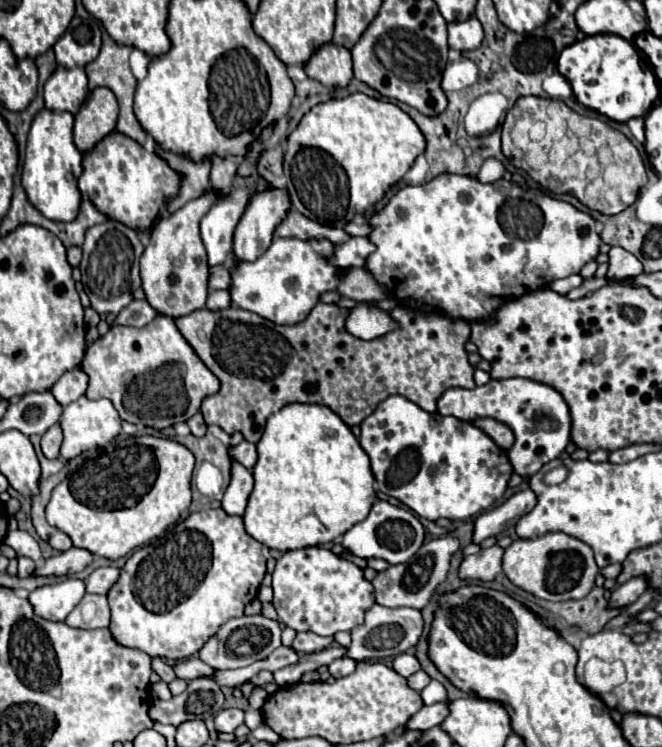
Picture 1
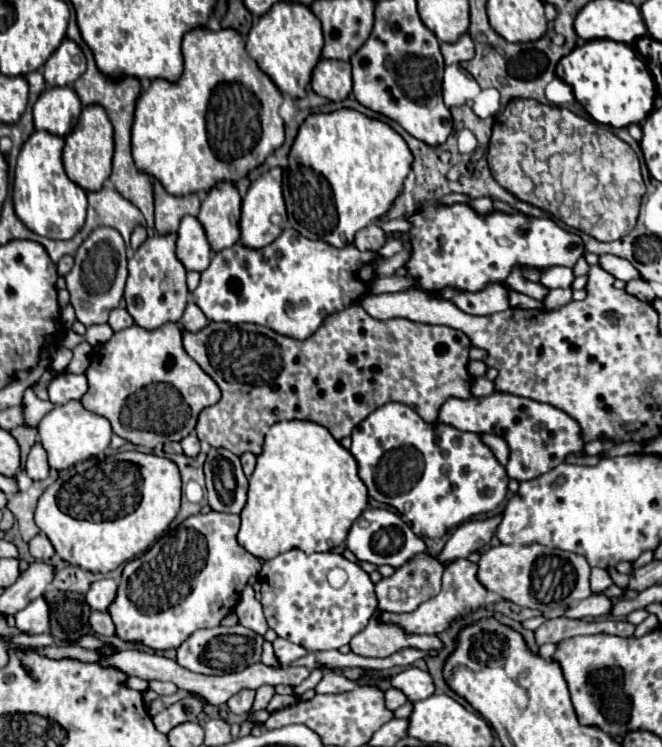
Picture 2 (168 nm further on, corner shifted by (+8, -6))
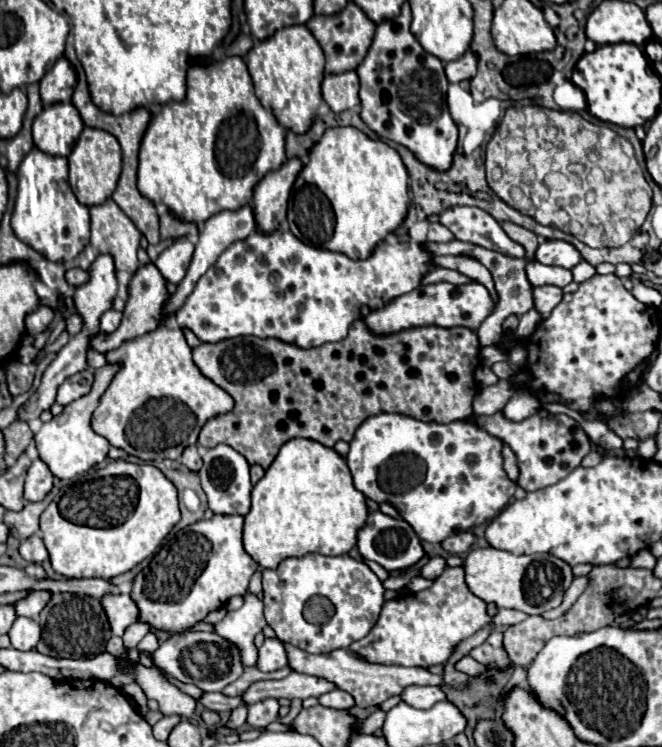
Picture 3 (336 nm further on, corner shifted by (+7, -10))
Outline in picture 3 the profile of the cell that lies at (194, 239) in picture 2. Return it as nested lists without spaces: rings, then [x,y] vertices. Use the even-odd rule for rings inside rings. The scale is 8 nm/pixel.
[[[182,236],[178,240],[174,240],[174,244],[170,248],[166,248],[158,260],[156,260],[156,266],[160,268],[162,276],[168,280],[168,282],[182,282],[182,278],[186,276],[188,272],[188,266],[190,266],[190,260],[192,260],[192,254],[194,254],[194,244]]]

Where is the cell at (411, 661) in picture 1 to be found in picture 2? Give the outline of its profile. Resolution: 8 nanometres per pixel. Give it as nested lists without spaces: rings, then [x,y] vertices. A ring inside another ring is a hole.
[[[405,668],[391,676],[391,686],[397,688],[407,696],[409,702],[419,702],[429,698],[435,692],[433,678],[429,672],[423,672],[419,668]]]

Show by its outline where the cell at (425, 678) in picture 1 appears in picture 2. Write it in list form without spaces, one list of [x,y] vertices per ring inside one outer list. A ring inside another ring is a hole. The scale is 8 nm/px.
[[[389,688],[385,690],[385,704],[387,704],[387,710],[397,710],[399,706],[403,706],[407,702],[407,698],[403,696],[403,692],[395,690],[395,688]]]

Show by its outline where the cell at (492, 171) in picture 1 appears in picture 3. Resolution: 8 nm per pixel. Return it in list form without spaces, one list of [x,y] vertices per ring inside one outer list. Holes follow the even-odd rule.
[[[429,223],[427,240],[432,242],[448,242],[454,239],[454,235],[452,232],[448,230],[444,225],[436,223],[433,225],[432,231],[432,223]]]

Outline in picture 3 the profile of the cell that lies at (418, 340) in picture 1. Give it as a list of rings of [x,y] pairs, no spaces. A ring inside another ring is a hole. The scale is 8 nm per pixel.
[[[354,320],[344,340],[328,342],[316,348],[298,348],[276,338],[238,336],[220,342],[202,342],[192,348],[194,362],[200,372],[214,384],[224,388],[234,398],[234,408],[226,414],[210,418],[198,442],[204,448],[228,444],[240,452],[248,464],[260,464],[268,468],[284,440],[310,438],[324,446],[334,446],[338,440],[350,442],[356,428],[374,414],[400,412],[424,422],[448,424],[452,420],[464,420],[472,416],[472,400],[476,396],[474,370],[480,344],[476,332],[470,328],[442,328],[442,326],[418,326],[392,334],[374,334],[364,320]]]

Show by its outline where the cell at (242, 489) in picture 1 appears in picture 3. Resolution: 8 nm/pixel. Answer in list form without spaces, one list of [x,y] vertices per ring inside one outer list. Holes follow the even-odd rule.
[[[220,444],[216,448],[210,450],[202,450],[202,460],[204,466],[198,470],[200,480],[202,480],[202,488],[208,496],[208,506],[214,514],[248,514],[250,510],[250,468],[248,462],[244,460],[244,456],[240,456],[234,448]]]

